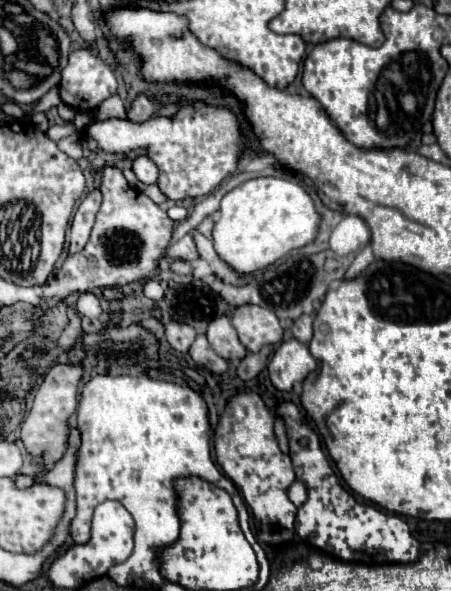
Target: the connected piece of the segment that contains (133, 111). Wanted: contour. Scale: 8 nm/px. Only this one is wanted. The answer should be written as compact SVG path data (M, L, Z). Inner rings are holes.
M140 96L140 98L136 98L132 102L132 106L128 110L128 118L132 122L144 122L144 120L148 120L152 116L154 110L156 110L156 104L150 102L146 96Z

